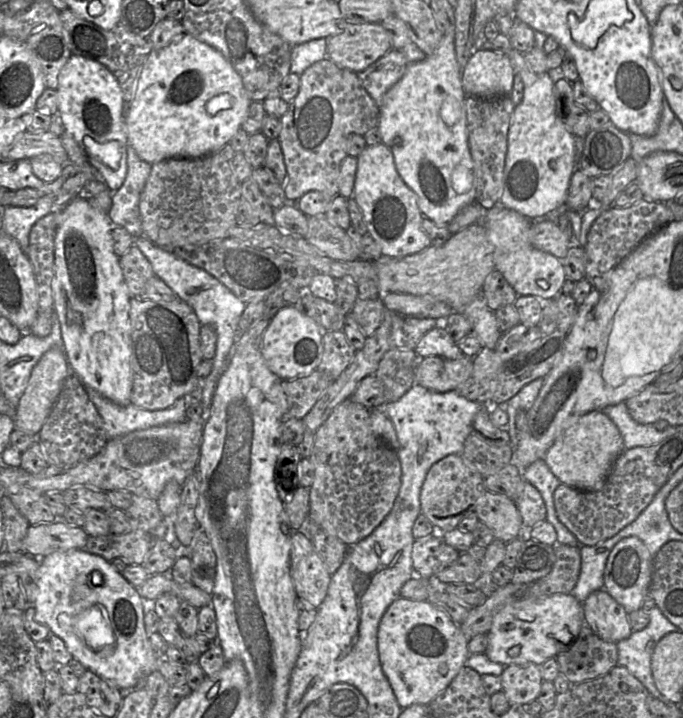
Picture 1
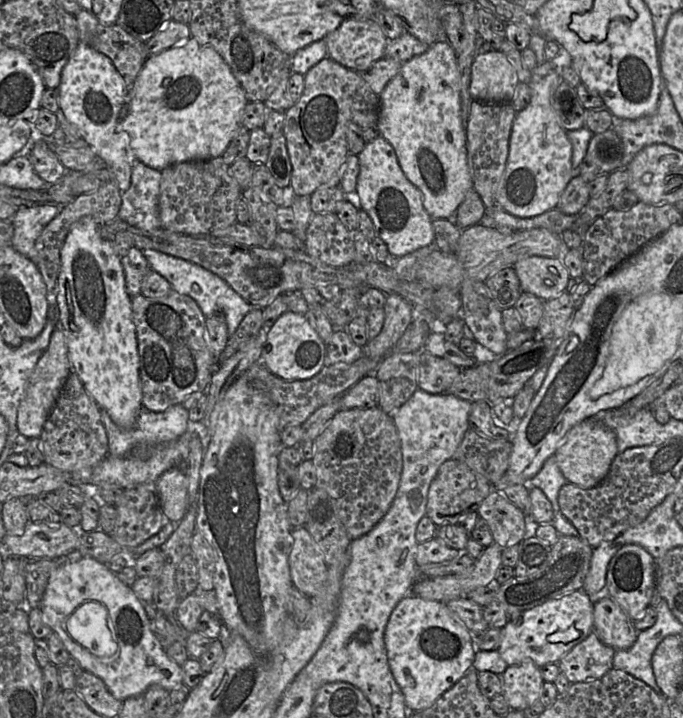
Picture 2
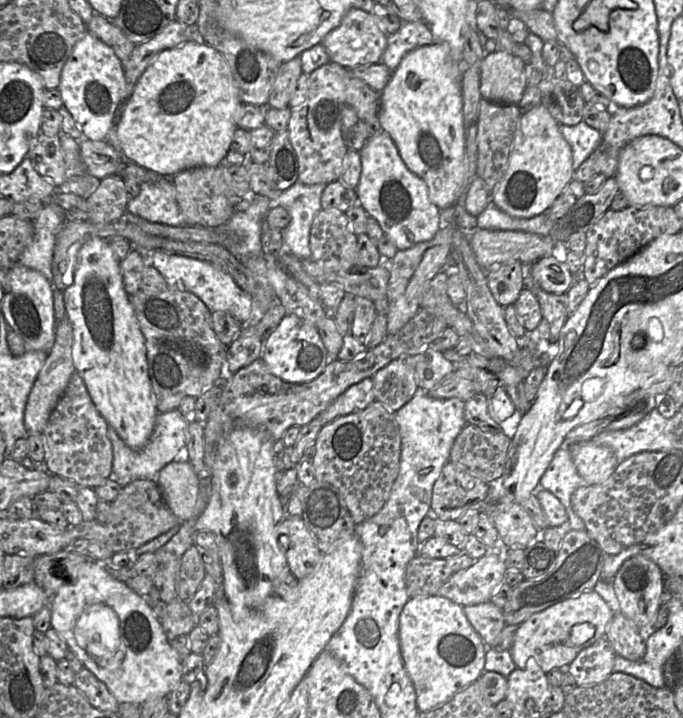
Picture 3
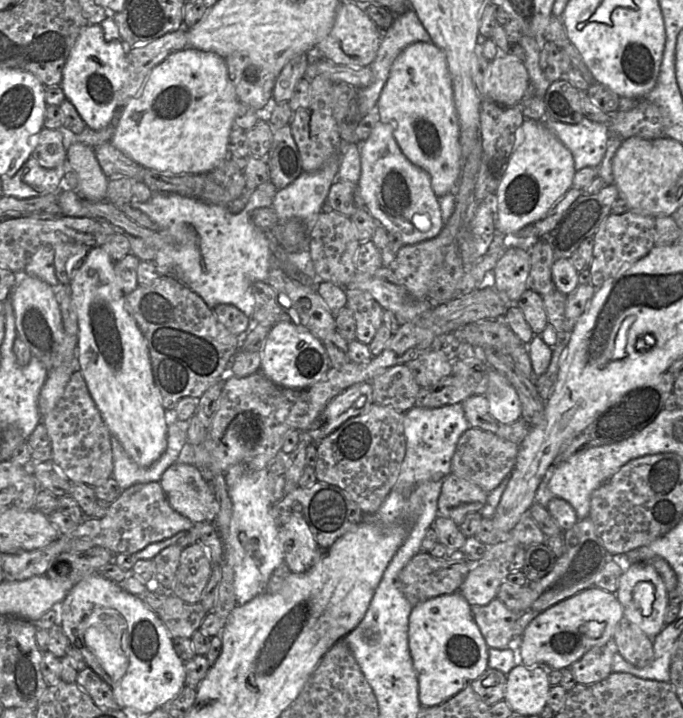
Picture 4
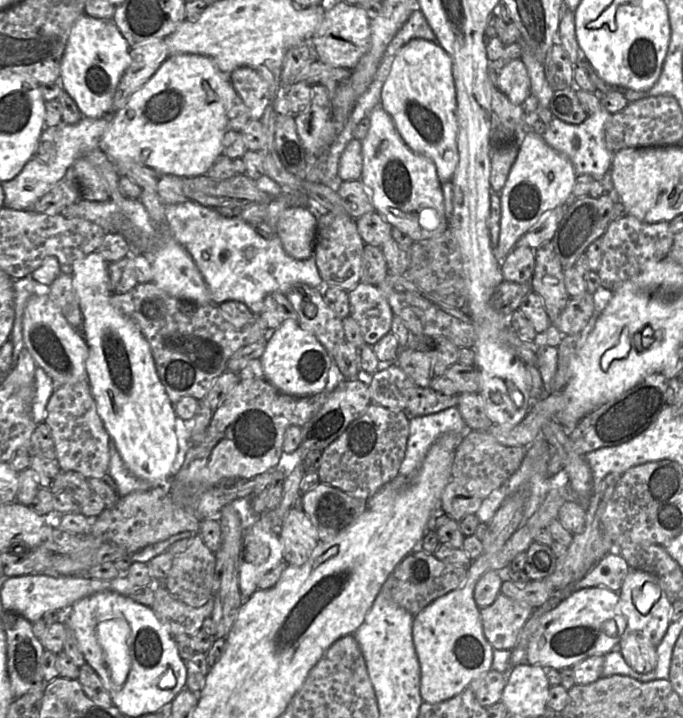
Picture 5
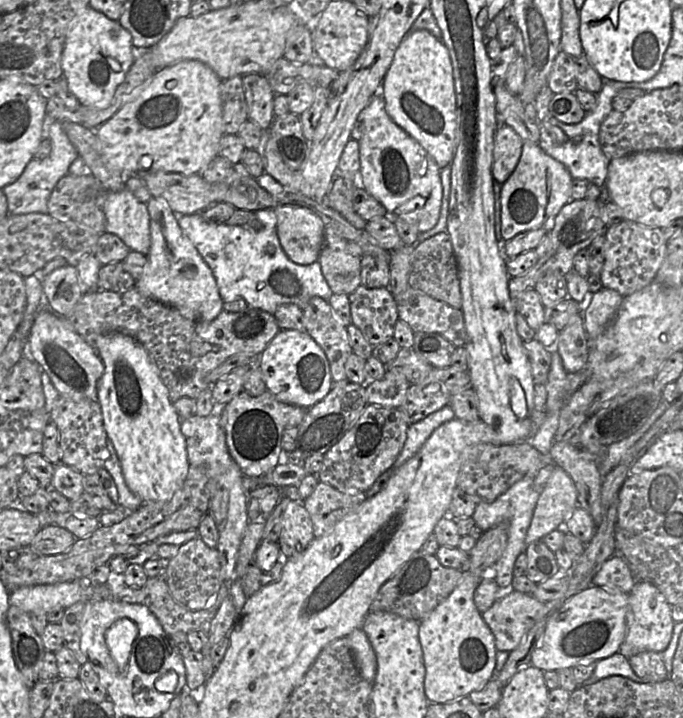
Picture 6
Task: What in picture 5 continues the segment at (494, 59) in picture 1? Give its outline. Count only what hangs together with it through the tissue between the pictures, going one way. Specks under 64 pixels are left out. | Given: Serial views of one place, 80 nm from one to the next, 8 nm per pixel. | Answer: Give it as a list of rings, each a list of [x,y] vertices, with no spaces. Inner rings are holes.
[[[513,59],[499,70],[497,86],[512,103],[523,104],[531,90],[530,79],[521,59]]]

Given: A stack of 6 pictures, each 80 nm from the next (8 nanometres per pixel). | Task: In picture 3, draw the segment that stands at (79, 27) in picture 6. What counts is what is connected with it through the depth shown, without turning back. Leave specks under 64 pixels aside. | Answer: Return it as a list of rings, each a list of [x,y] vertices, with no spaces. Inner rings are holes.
[[[87,30],[74,45],[62,68],[58,89],[63,106],[70,112],[84,137],[92,141],[105,141],[115,110],[127,99],[124,68],[113,49]]]

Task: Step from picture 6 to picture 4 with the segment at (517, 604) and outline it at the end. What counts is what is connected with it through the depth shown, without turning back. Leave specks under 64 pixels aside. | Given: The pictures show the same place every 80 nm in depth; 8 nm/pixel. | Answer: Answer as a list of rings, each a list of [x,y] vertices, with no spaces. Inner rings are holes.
[[[498,598],[484,606],[472,606],[472,613],[490,648],[507,649],[512,640],[520,638],[515,637],[514,628],[521,612],[510,610]]]

